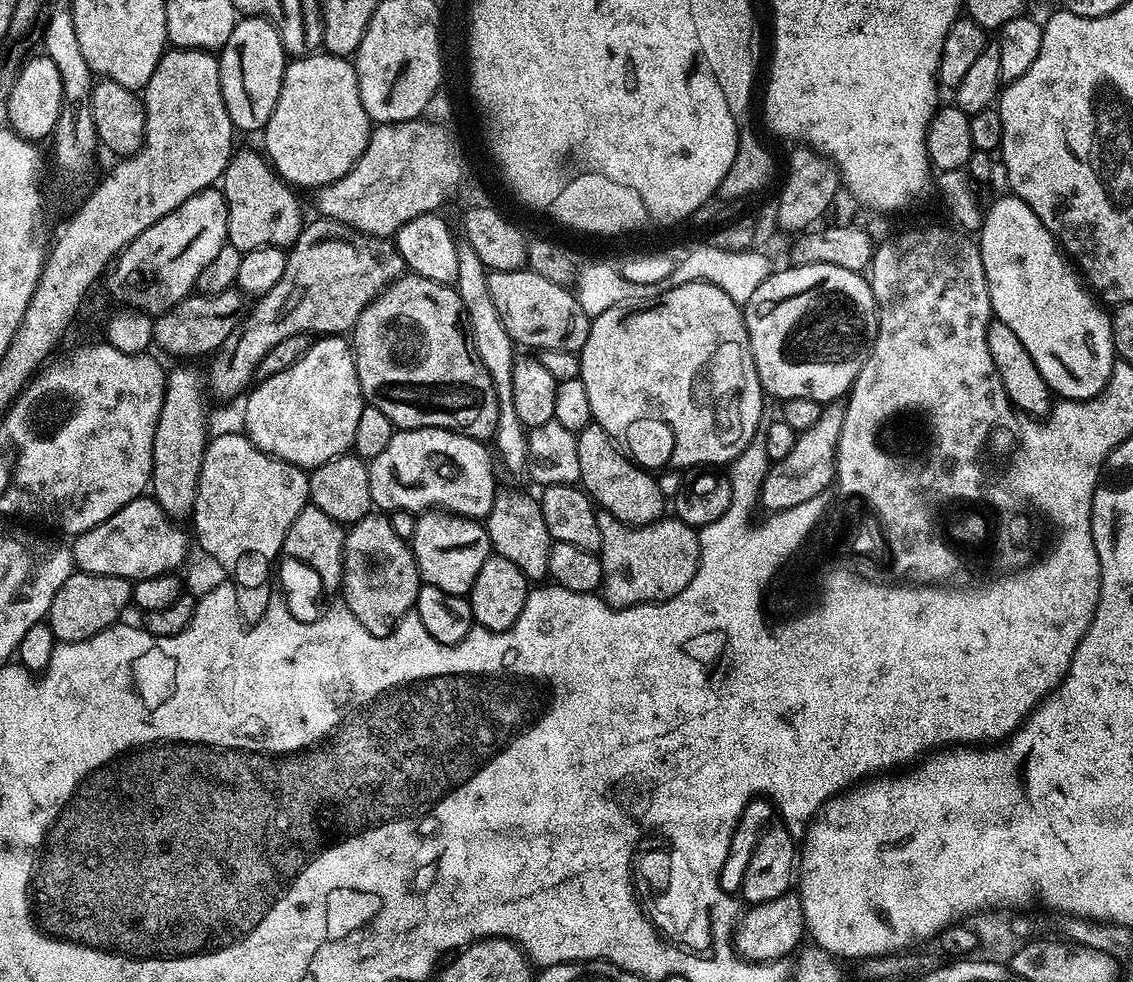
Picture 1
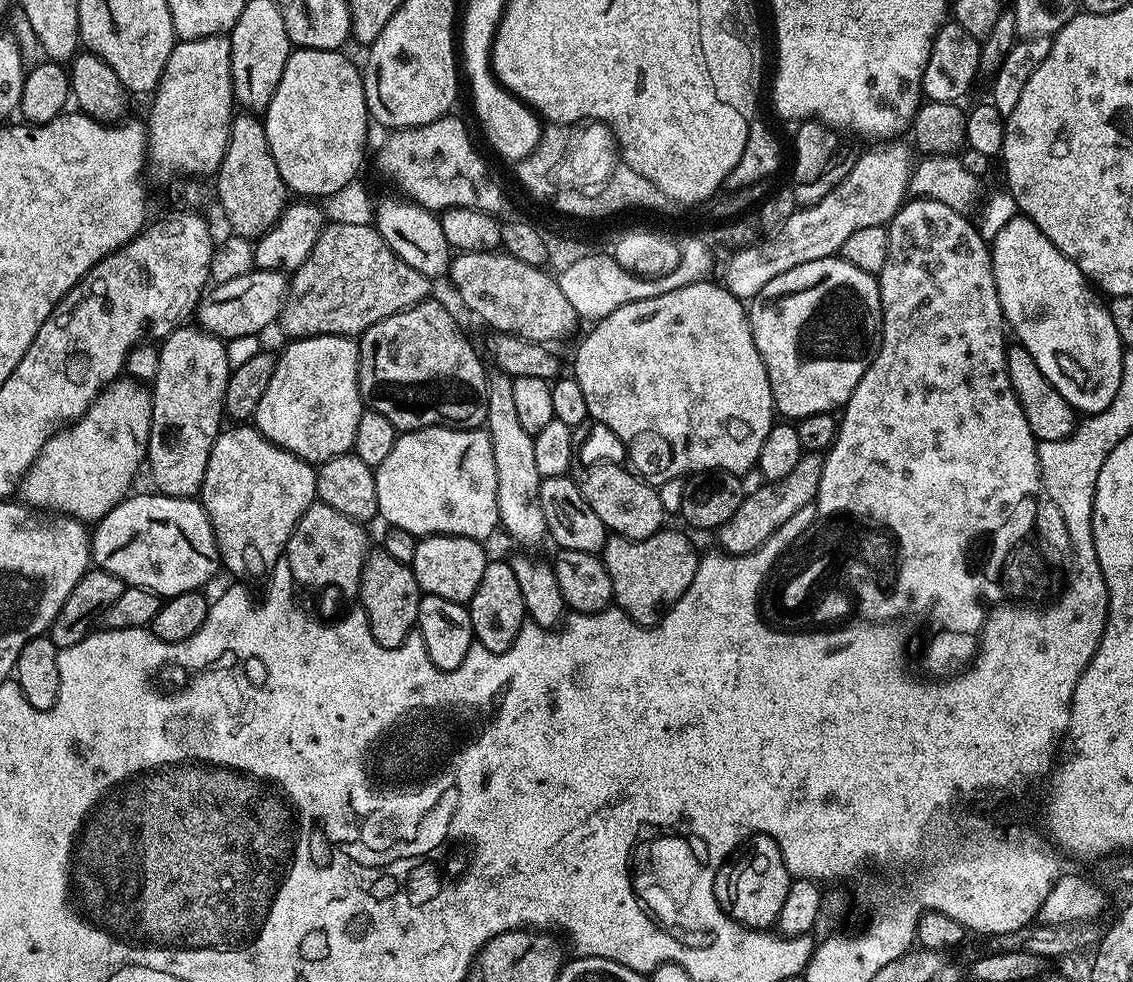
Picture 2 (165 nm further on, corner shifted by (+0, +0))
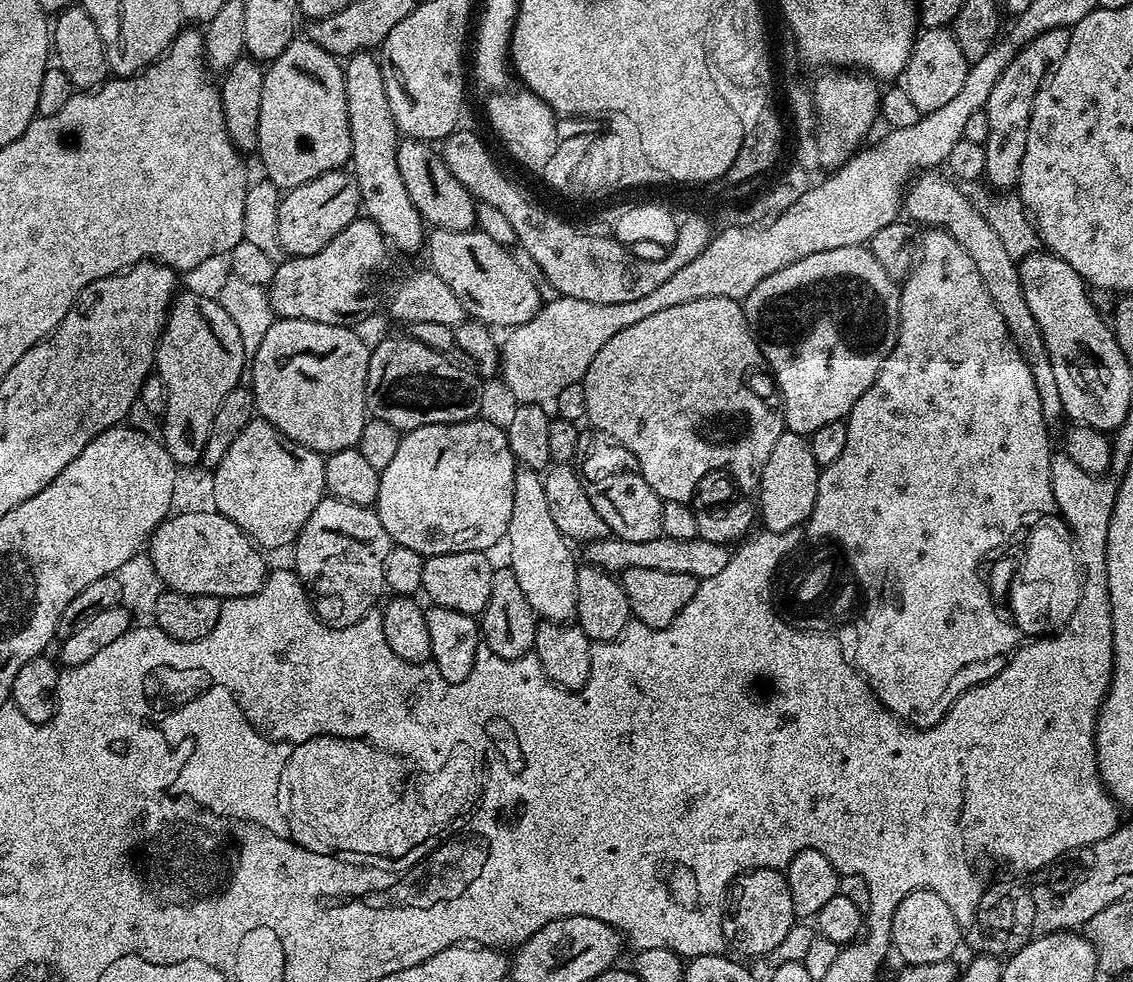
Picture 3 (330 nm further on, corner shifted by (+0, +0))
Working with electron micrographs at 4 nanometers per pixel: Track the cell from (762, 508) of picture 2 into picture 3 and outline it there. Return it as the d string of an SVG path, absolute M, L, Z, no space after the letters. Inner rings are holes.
M659 536L650 542L626 542L609 538L607 540L587 541L584 556L589 565L603 568L609 574L623 574L627 568L646 568L648 570L670 570L670 574L690 574L702 581L714 578L714 574L722 571L730 555L727 544L706 542L695 538L679 540L668 536Z

